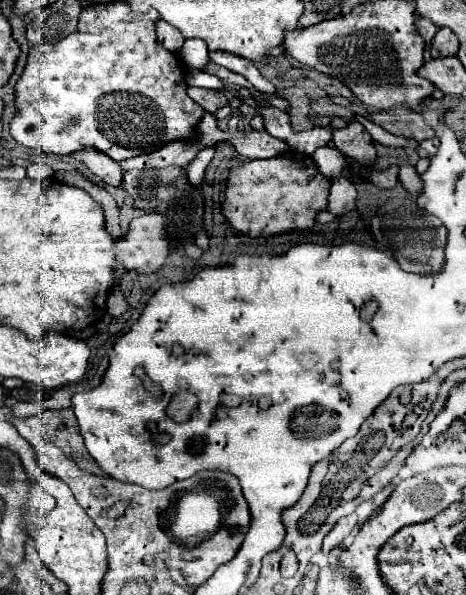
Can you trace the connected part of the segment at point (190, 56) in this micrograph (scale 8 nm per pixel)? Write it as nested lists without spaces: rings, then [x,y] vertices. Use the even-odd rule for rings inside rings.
[[[185,40],[181,54],[185,64],[195,70],[205,70],[205,66],[209,64],[209,50],[203,40]]]

